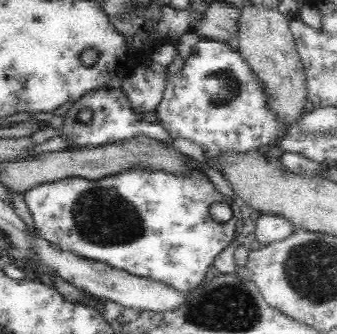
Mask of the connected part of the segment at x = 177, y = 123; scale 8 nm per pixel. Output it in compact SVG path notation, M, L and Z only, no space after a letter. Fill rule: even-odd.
M201 39L192 46L183 70L173 75L166 84L156 110L158 120L172 141L181 137L212 154L249 154L251 150L271 145L288 134L277 115L267 107L269 101L263 83L257 79L233 42Z

